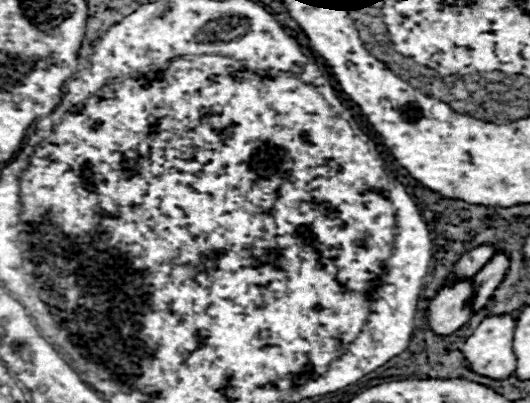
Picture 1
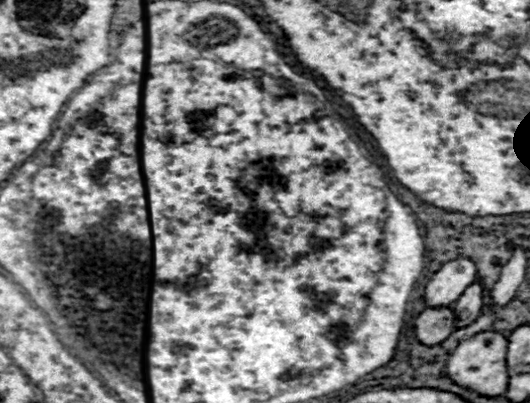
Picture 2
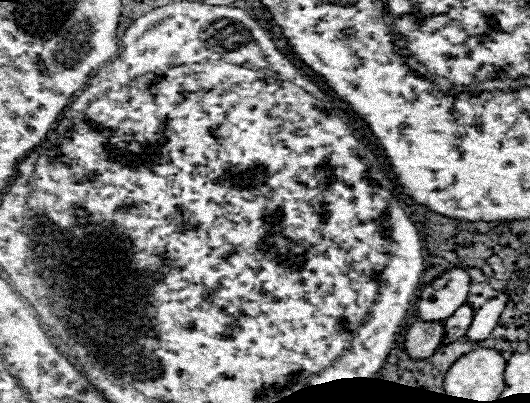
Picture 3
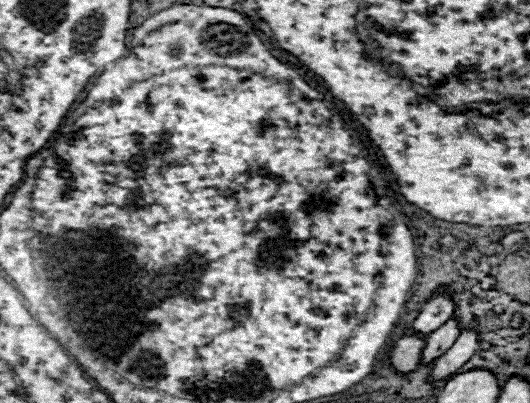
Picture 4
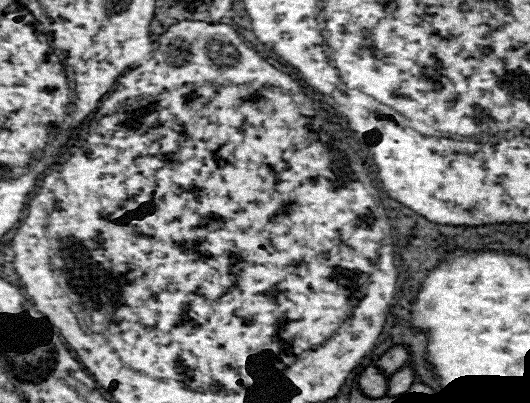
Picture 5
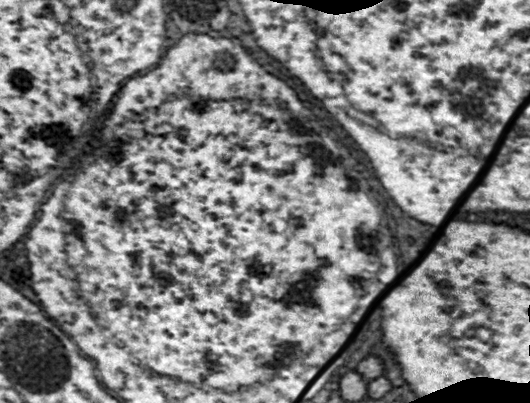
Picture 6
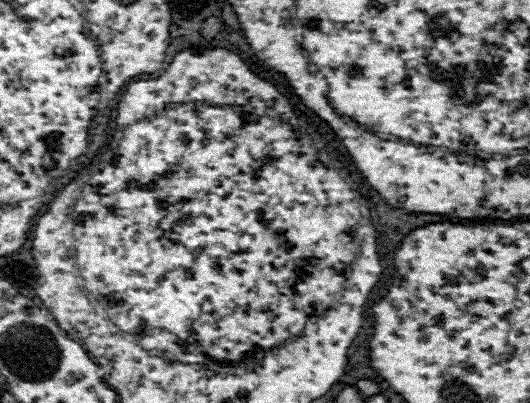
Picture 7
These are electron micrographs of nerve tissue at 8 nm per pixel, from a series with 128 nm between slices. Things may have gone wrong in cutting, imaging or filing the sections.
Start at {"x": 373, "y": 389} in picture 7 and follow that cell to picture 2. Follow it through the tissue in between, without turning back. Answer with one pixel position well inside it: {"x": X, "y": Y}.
{"x": 444, "y": 289}

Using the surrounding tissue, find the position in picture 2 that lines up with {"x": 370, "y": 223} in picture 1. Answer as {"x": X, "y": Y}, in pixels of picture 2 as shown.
{"x": 364, "y": 223}

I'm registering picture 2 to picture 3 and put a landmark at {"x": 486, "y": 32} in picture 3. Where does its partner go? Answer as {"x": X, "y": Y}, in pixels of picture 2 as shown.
{"x": 481, "y": 32}

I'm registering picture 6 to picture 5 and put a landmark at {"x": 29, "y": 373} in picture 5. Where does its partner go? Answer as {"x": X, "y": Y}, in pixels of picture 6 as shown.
{"x": 36, "y": 379}

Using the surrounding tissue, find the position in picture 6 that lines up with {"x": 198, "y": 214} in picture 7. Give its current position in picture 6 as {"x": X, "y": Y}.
{"x": 206, "y": 221}

